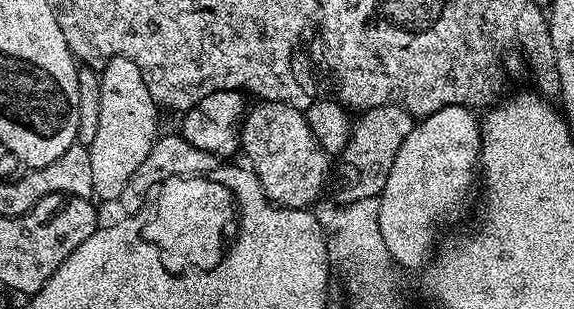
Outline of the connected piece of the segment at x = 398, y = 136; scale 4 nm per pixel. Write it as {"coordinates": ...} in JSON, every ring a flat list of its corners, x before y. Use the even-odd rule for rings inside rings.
{"coordinates":[[375,106,363,111,355,119,346,148,338,156,337,192,345,194,348,200,376,198,381,194,386,188,386,176,390,176,390,168,394,168,394,156,398,156,398,148,402,148,402,140,410,136,413,125,414,116,402,106]]}

